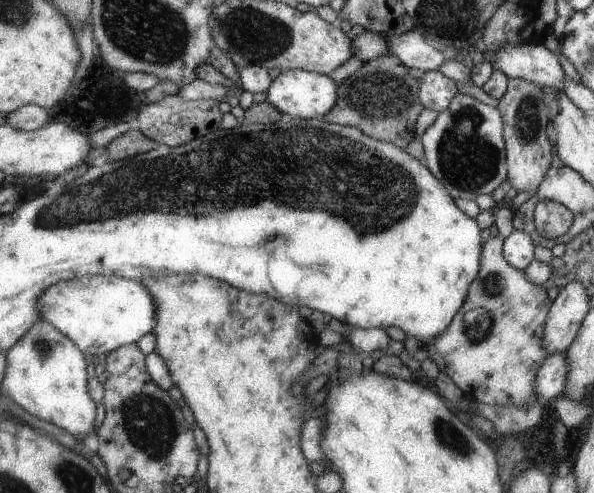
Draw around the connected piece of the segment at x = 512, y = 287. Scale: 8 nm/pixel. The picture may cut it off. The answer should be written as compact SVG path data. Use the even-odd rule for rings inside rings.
M498 234L486 241L483 257L480 259L479 275L471 283L466 302L456 311L455 319L450 325L423 346L428 351L429 358L439 367L439 371L460 387L465 397L487 405L526 405L538 400L536 373L548 356L542 343L542 335L553 302L548 299L548 292L543 286L530 283L524 271L507 262L502 250L504 239L505 237Z

